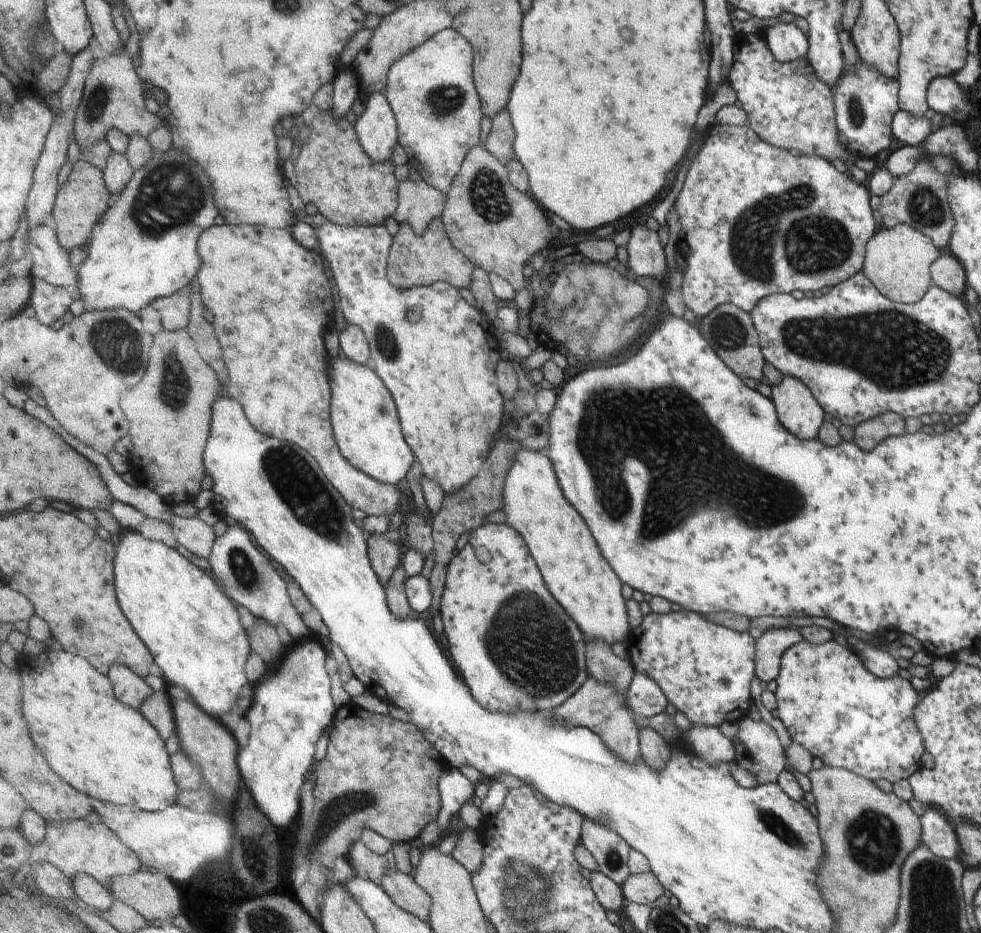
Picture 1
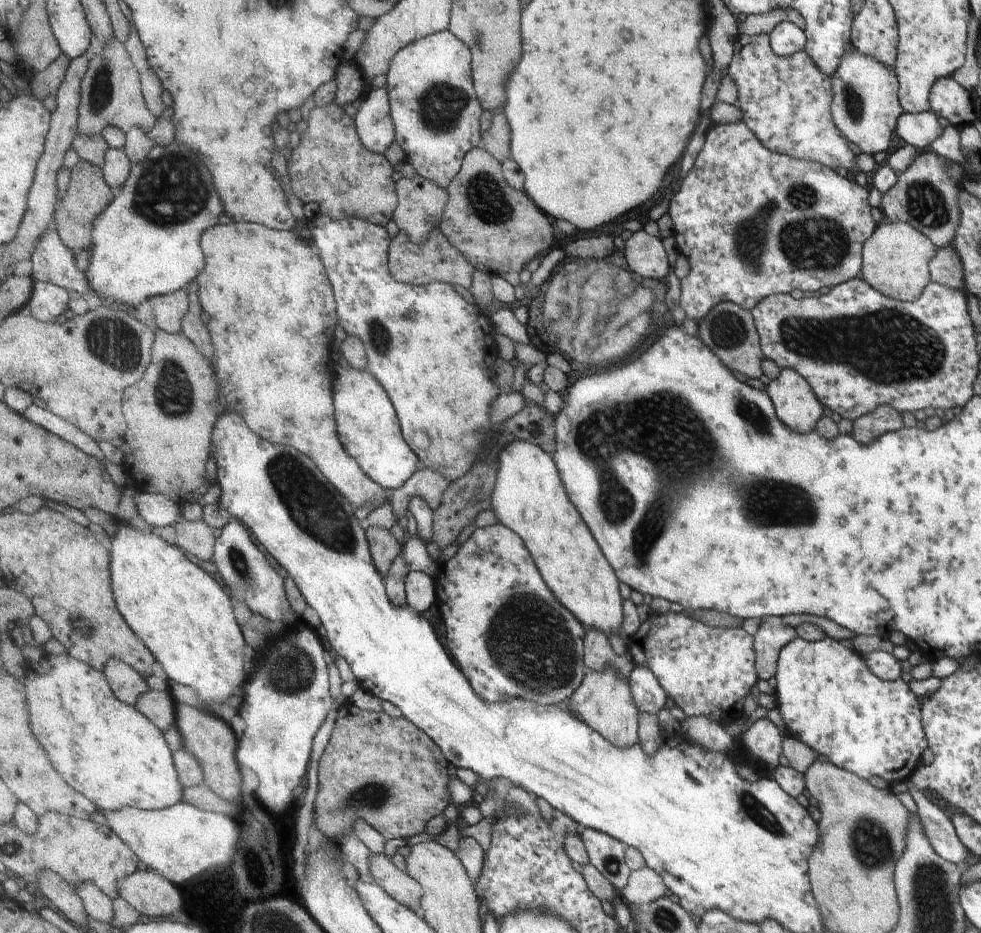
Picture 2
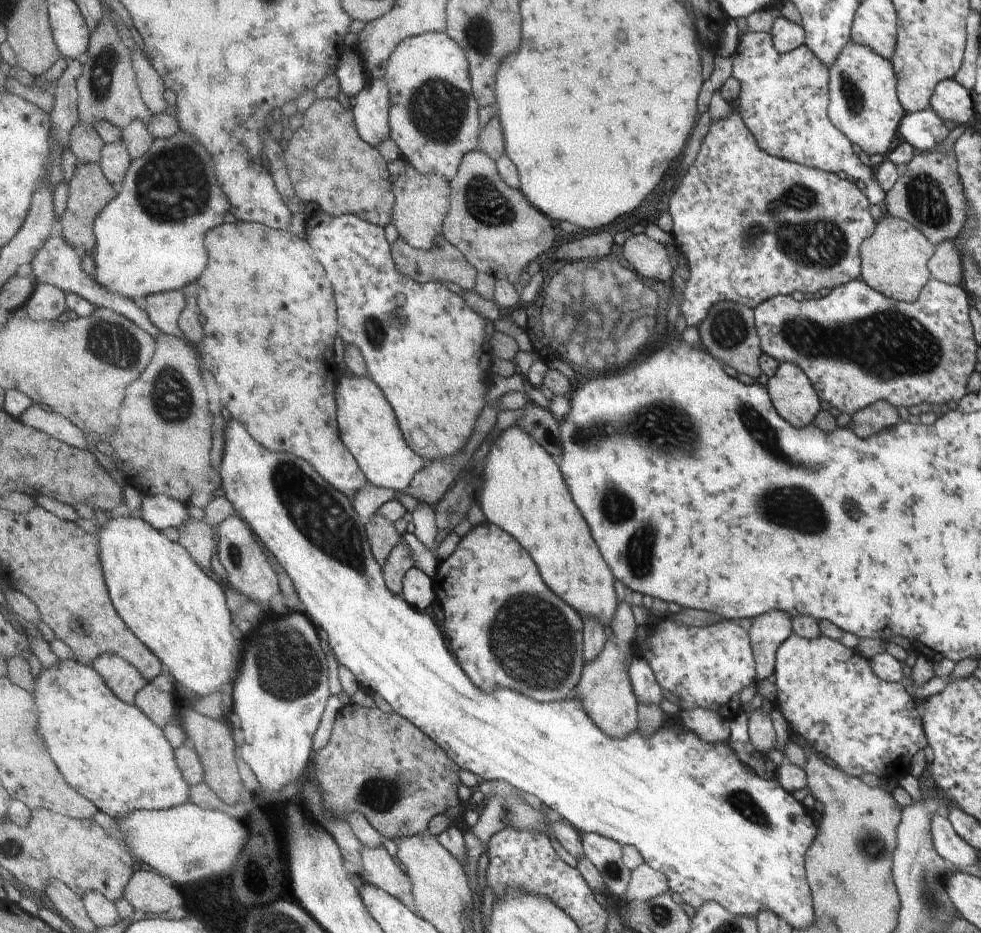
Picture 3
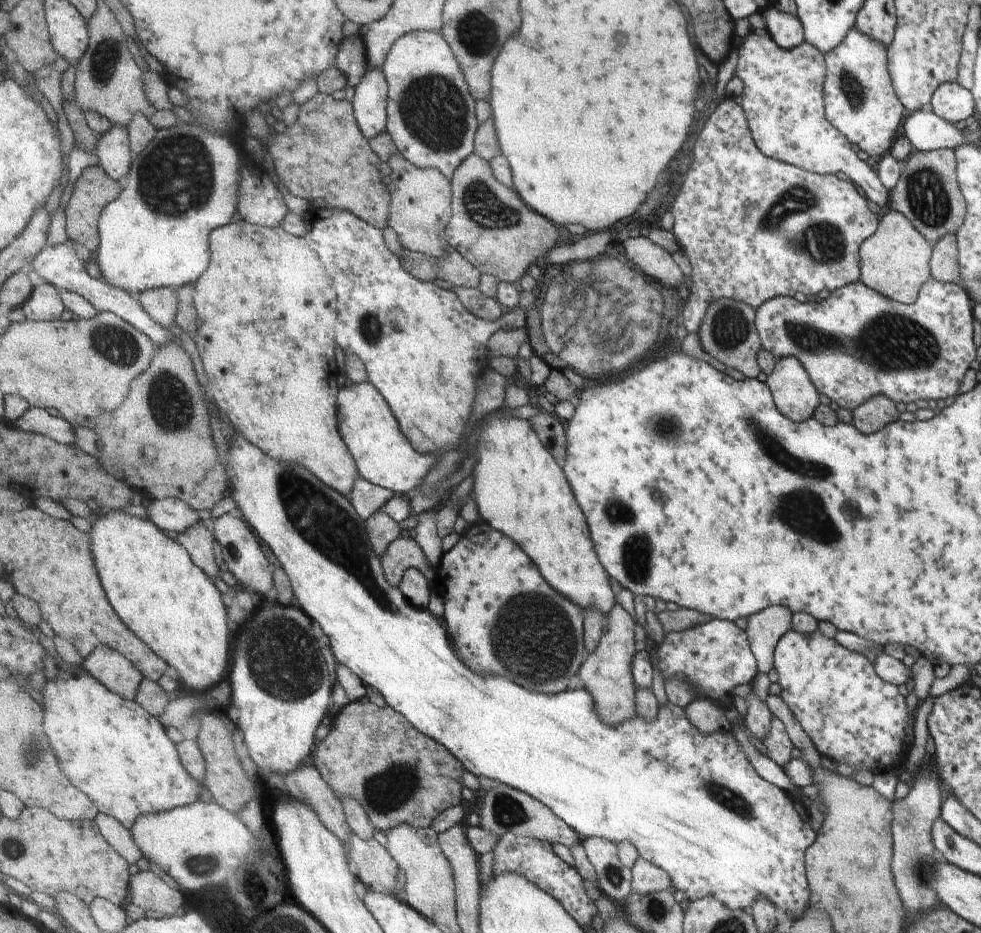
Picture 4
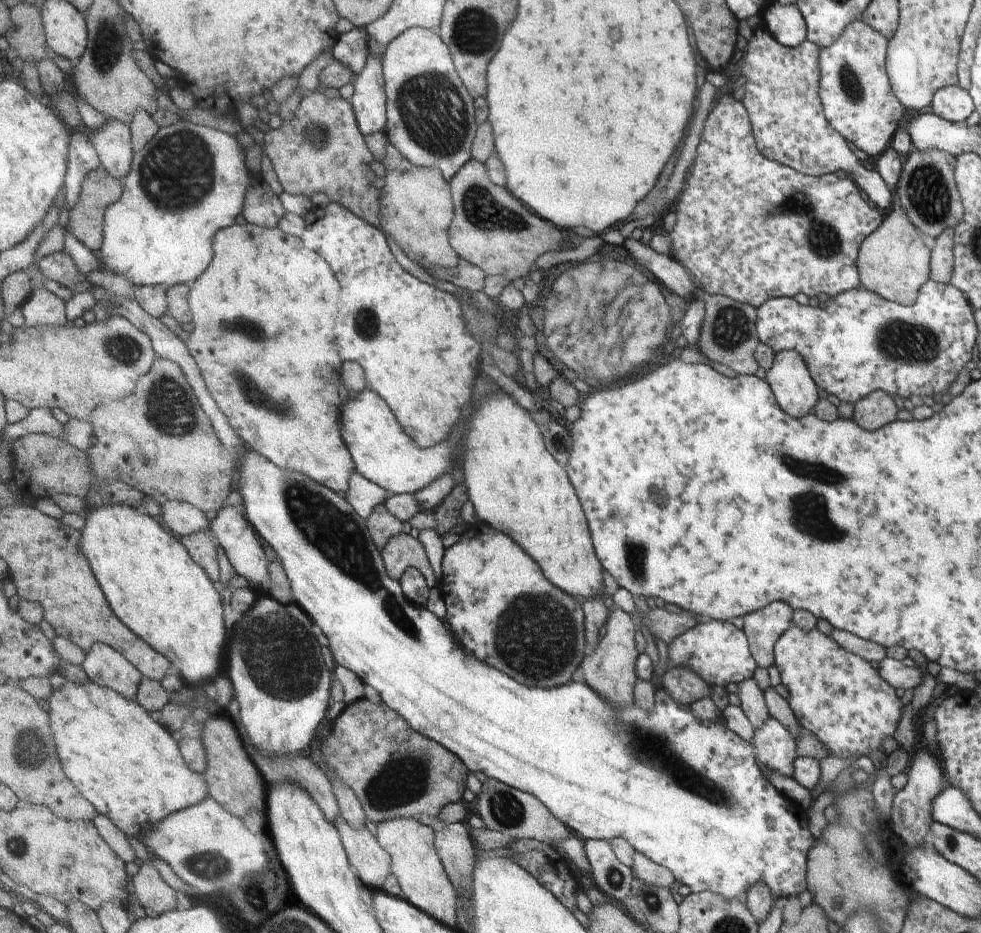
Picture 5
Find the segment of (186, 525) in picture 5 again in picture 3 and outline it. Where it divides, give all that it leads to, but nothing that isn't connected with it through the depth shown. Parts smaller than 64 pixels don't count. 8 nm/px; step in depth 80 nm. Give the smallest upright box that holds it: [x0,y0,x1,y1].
[140,493,189,531]

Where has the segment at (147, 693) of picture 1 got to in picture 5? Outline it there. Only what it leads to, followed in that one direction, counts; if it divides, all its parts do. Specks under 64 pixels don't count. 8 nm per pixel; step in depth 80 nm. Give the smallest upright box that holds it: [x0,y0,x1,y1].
[82,643,143,700]

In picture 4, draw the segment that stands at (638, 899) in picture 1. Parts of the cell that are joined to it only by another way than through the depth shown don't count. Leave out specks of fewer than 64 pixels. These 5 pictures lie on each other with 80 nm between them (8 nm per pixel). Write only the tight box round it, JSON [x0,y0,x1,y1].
[632,859,672,895]

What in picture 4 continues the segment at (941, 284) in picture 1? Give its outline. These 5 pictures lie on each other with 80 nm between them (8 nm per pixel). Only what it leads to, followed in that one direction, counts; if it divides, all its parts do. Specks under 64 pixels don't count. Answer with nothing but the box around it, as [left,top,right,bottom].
[928,233,959,284]

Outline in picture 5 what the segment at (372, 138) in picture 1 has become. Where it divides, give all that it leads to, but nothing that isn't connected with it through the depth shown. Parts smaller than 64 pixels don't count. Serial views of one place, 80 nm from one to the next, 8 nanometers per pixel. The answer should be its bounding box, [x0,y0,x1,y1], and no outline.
[350,54,388,134]

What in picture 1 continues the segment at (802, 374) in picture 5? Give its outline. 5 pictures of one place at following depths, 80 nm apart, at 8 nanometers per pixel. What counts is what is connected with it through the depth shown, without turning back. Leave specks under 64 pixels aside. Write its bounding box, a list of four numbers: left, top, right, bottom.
[769,376,824,440]

